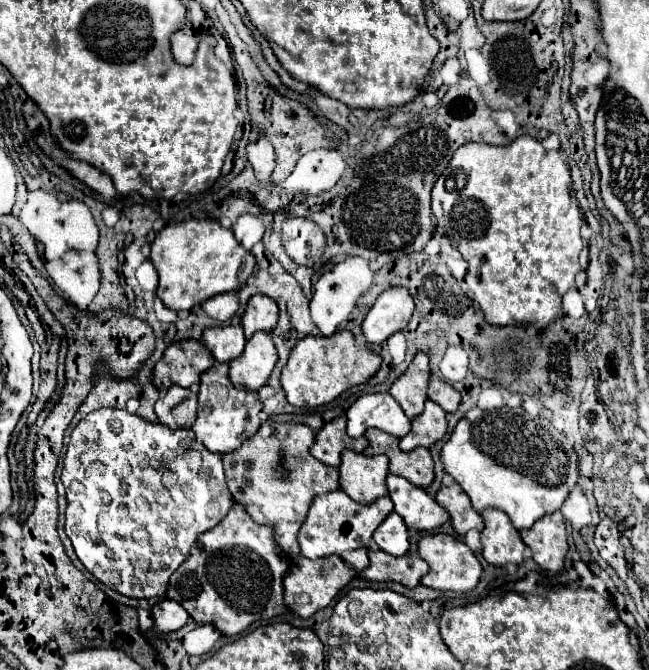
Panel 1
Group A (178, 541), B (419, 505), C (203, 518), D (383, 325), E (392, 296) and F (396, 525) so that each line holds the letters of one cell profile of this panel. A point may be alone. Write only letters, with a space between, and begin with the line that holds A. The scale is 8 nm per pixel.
A C
B
D E
F

